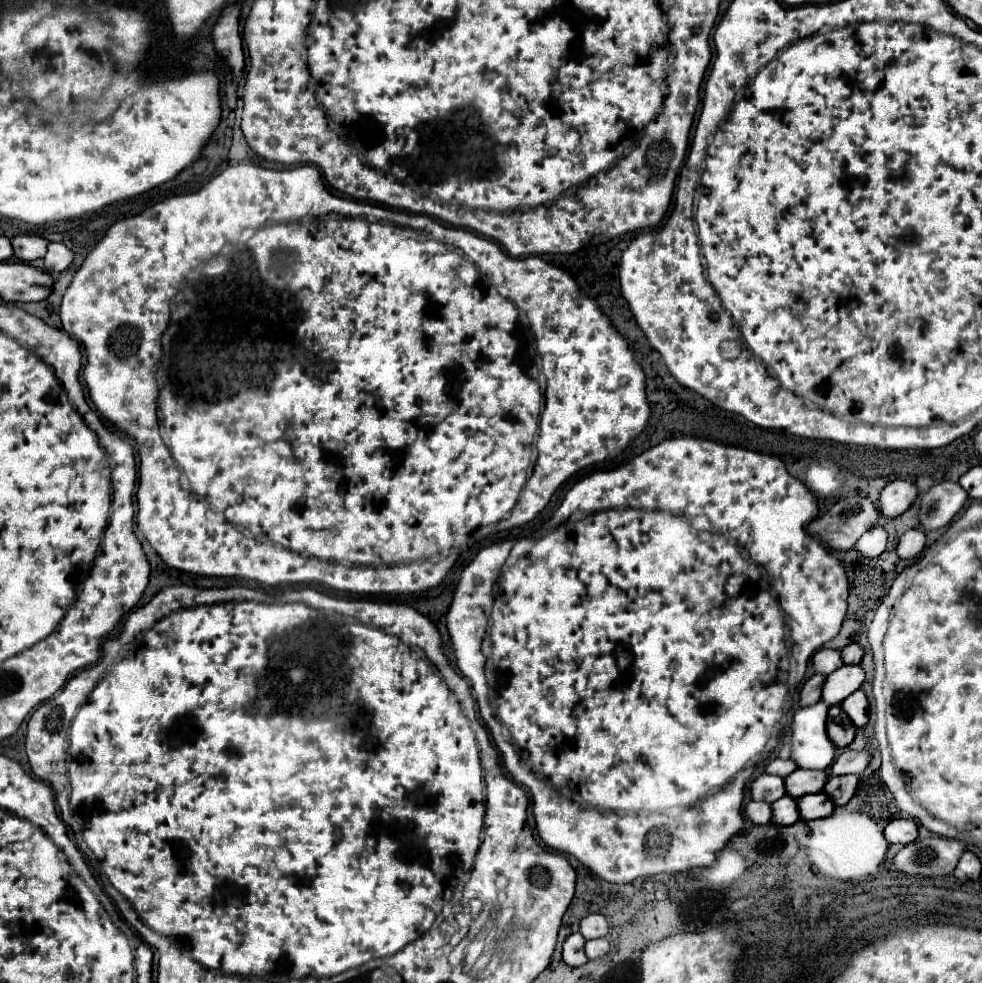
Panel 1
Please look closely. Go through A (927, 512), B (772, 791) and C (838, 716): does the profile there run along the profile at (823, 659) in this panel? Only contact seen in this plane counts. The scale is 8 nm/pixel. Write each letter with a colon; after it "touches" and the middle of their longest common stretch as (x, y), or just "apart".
A: apart
B: apart
C: apart

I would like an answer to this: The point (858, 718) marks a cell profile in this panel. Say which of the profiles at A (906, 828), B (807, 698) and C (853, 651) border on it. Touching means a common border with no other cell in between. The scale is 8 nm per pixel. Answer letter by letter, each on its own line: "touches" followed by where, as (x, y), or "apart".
A: apart
B: apart
C: apart

